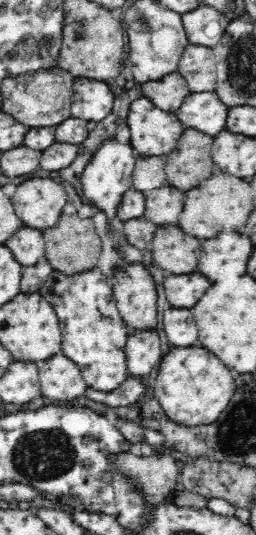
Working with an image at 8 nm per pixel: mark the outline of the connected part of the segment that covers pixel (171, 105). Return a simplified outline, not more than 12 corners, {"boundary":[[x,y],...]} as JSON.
{"boundary":[[179,71],[139,84],[141,96],[165,112],[190,93]]}

